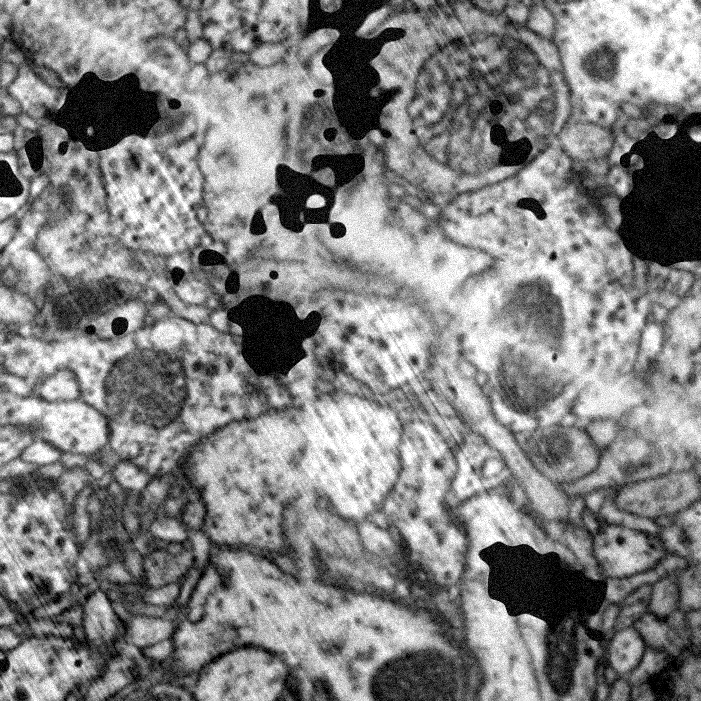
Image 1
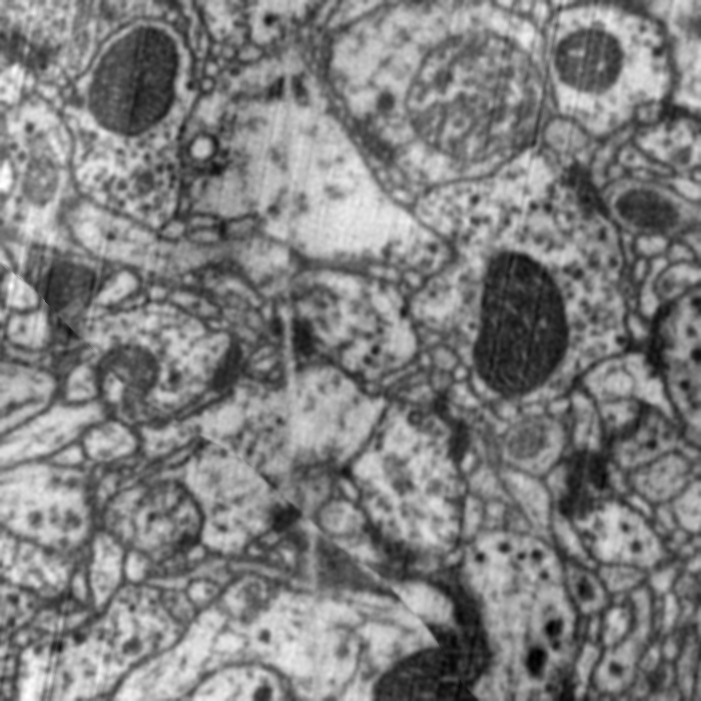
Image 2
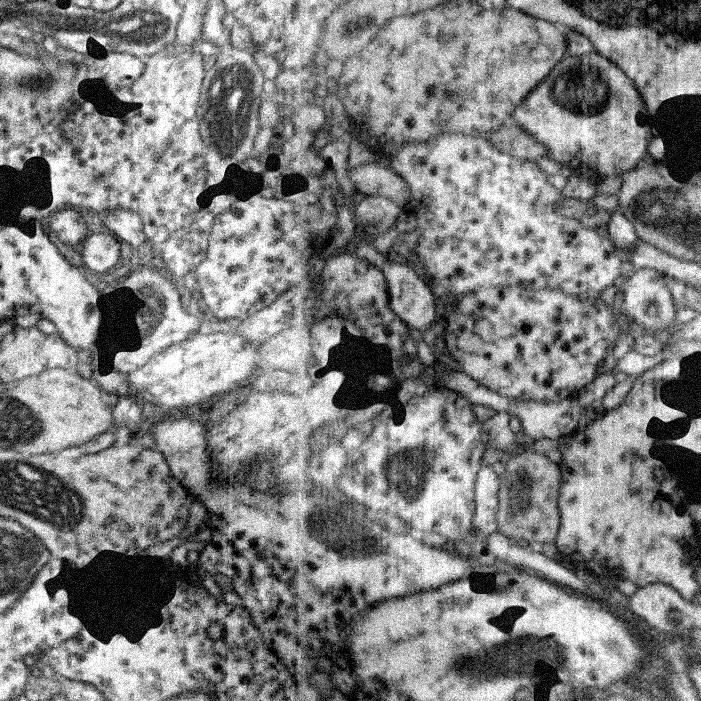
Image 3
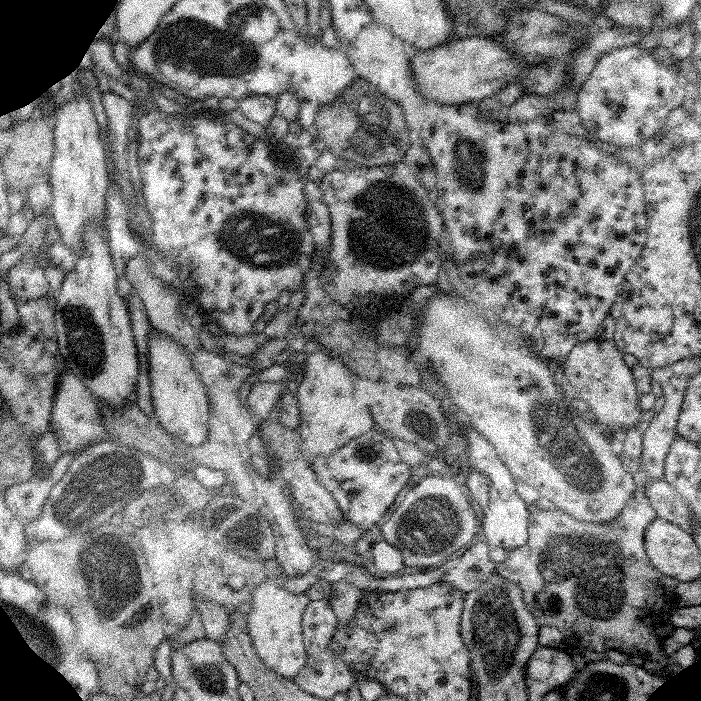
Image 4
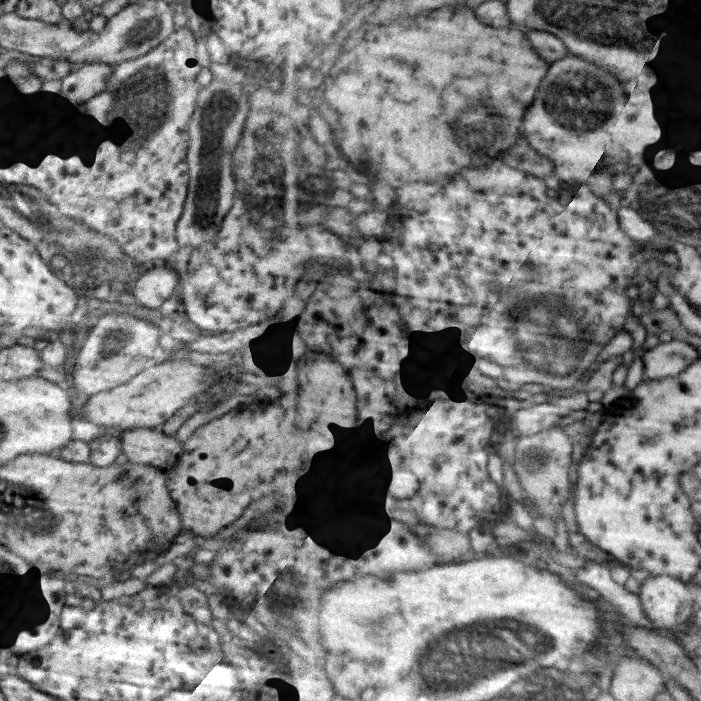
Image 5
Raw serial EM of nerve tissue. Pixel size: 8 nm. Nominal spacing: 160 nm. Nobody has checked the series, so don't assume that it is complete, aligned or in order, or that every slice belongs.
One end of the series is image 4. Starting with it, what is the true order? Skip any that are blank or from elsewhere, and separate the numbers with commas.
4, 3, 5, 2, 1

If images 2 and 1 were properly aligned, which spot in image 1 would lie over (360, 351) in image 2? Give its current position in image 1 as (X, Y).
(380, 367)

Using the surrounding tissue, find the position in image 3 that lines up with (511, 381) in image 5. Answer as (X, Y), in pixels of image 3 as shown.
(500, 396)

